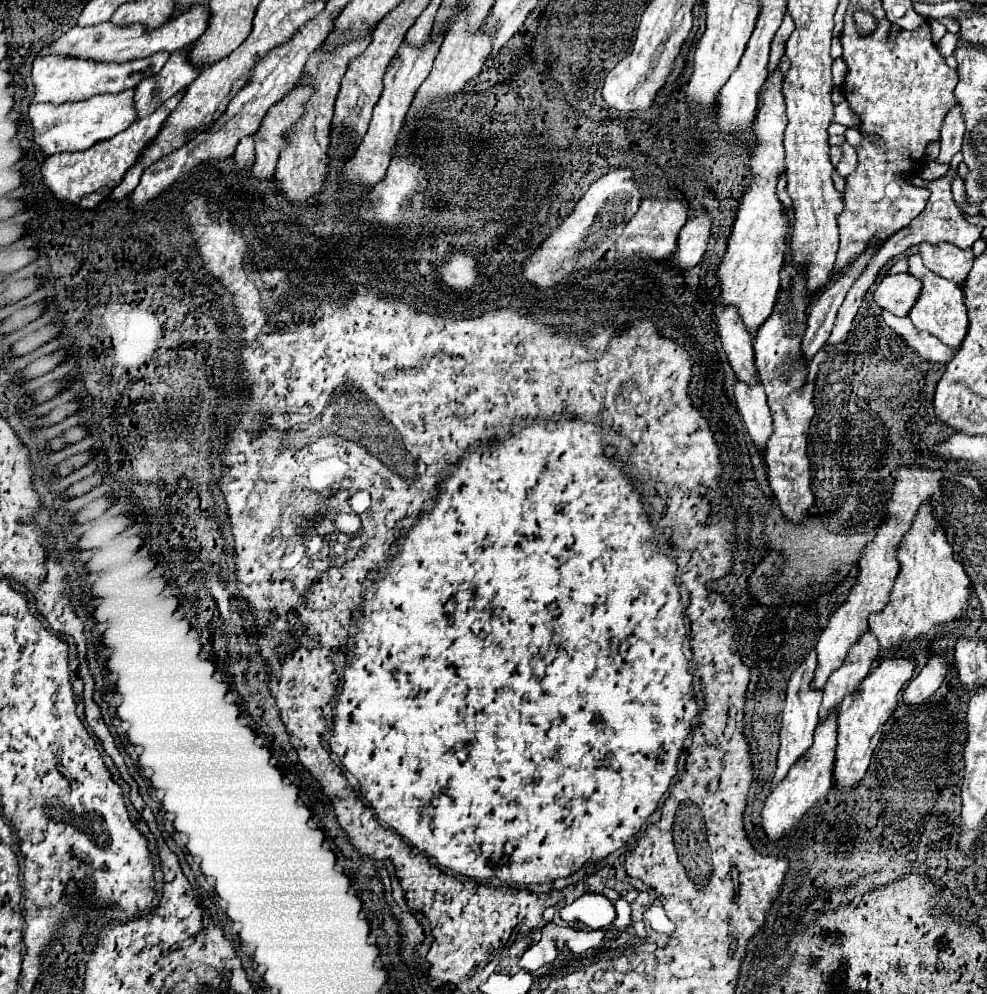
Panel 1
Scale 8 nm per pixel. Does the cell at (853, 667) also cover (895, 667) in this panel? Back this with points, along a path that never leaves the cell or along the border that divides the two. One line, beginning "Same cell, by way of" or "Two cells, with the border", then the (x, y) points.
Two cells, with the border (837, 709), (848, 694), (856, 691), (858, 684), (864, 680), (877, 662)

